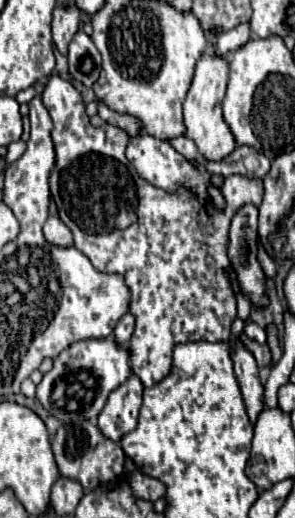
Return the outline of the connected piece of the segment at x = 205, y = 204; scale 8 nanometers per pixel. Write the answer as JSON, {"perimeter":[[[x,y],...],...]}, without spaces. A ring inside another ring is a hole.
{"perimeter":[[[52,75],[42,93],[42,101],[54,121],[52,141],[56,149],[56,165],[50,173],[52,199],[58,207],[60,219],[74,235],[74,247],[90,259],[94,269],[124,277],[124,283],[132,295],[130,313],[136,317],[136,327],[126,351],[130,355],[132,371],[140,377],[142,385],[152,387],[170,373],[170,355],[174,345],[230,339],[230,325],[236,319],[236,295],[228,275],[228,227],[242,205],[258,205],[262,201],[262,181],[240,175],[226,177],[220,189],[226,201],[226,207],[222,209],[218,209],[212,199],[202,199],[196,191],[186,187],[180,187],[172,193],[164,191],[146,183],[130,165],[124,155],[130,137],[122,129],[108,123],[102,127],[90,125],[90,119],[84,113],[82,97],[68,81]],[[124,215],[128,215],[128,225],[118,219],[124,219]]]}

